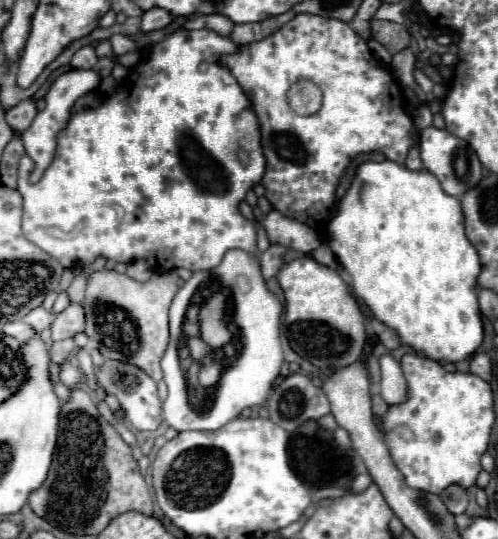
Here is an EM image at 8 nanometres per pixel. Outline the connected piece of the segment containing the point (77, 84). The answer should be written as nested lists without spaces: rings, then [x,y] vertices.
[[[72,69],[68,73],[58,75],[56,81],[50,85],[50,89],[48,89],[48,93],[44,97],[44,101],[46,101],[44,111],[40,111],[36,115],[36,119],[32,121],[32,125],[22,133],[24,149],[32,157],[32,161],[36,163],[36,169],[30,175],[32,183],[38,183],[42,173],[50,165],[50,161],[54,157],[54,151],[56,151],[56,135],[66,127],[66,121],[70,119],[70,109],[76,103],[76,99],[90,93],[90,91],[94,91],[94,89],[98,89],[98,85],[100,85],[100,75],[94,69],[86,69],[86,71],[84,69]]]

